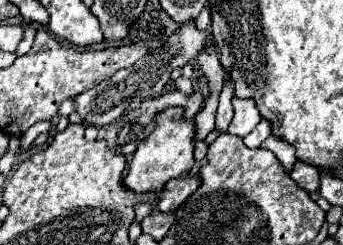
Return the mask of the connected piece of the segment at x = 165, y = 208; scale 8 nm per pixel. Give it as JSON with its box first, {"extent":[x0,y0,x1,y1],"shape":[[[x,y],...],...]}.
{"extent":[157,176,199,212],"shape":[[[183,176],[177,180],[169,180],[159,194],[157,208],[161,212],[175,212],[199,188],[199,184],[199,176]]]}

